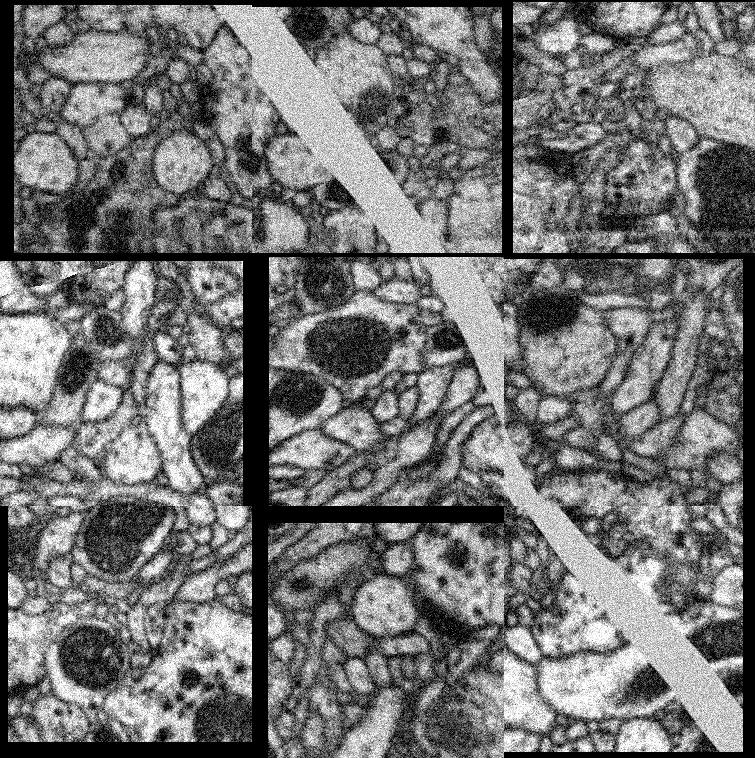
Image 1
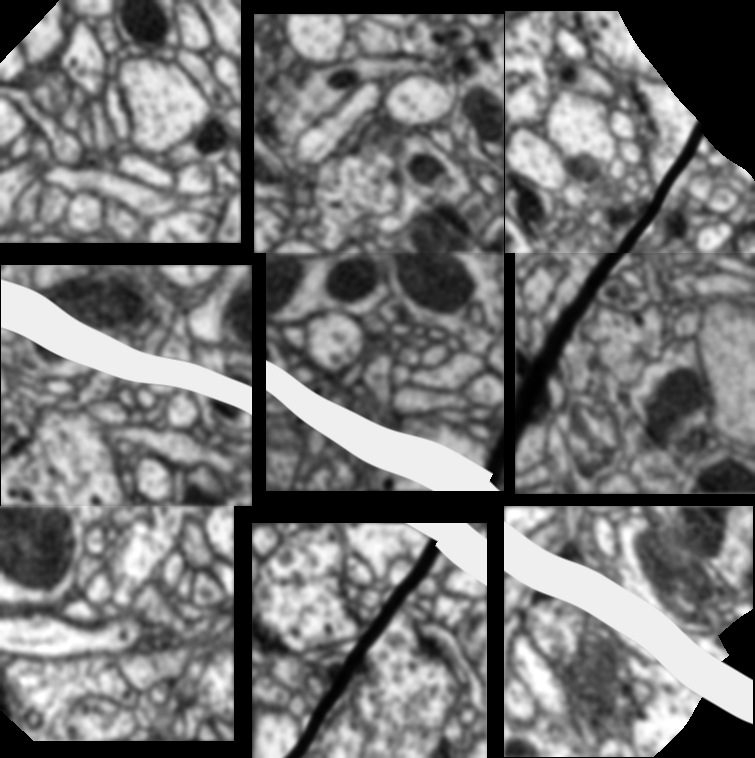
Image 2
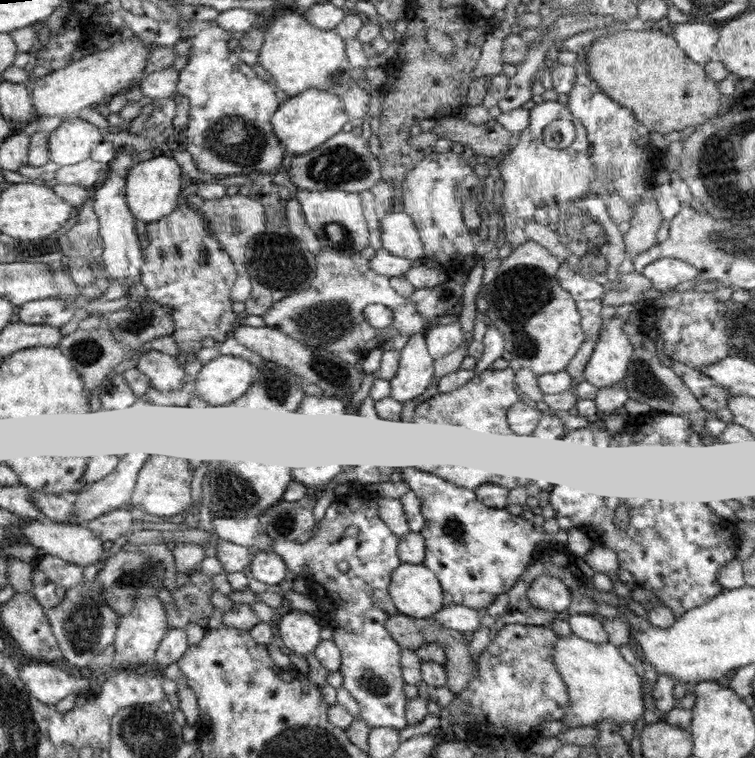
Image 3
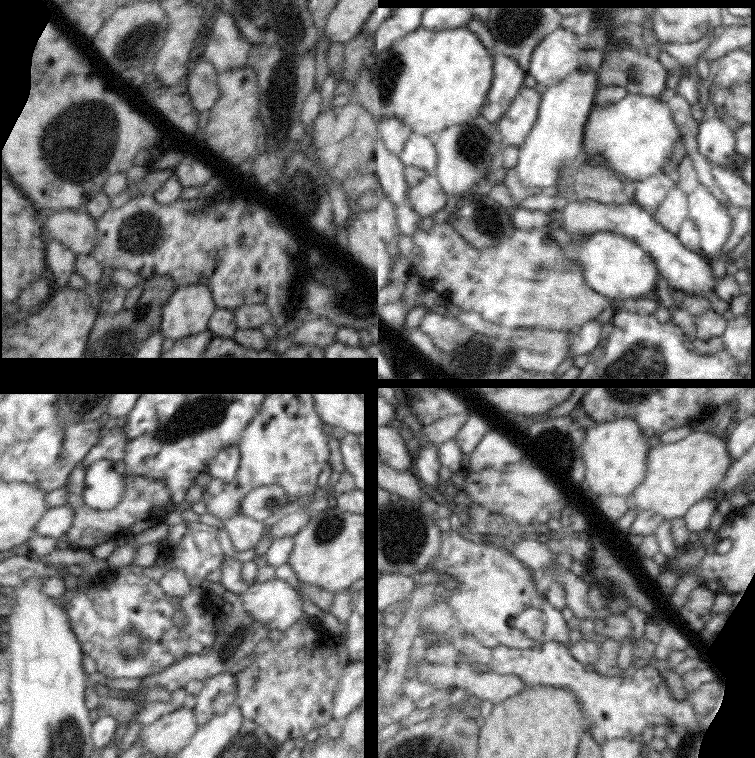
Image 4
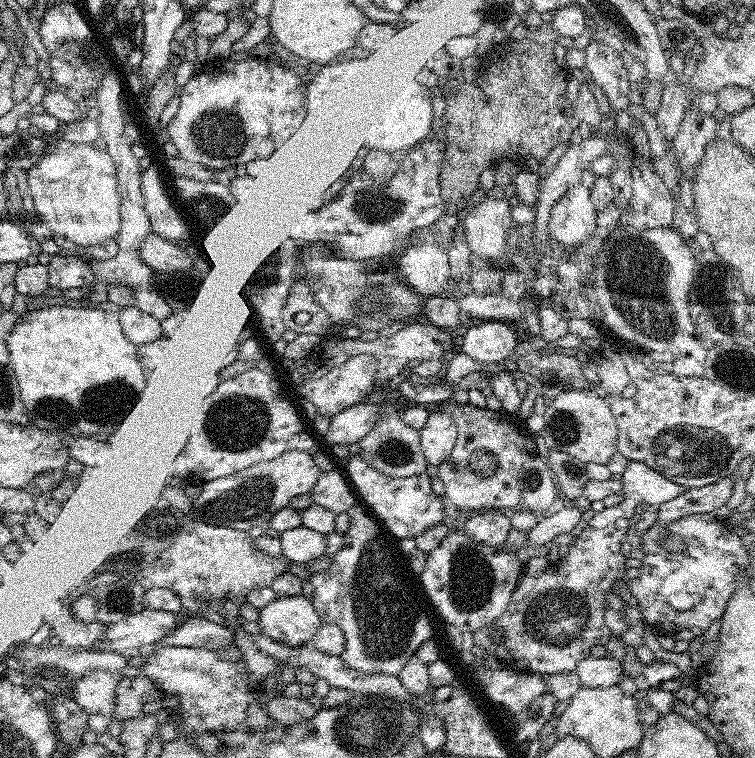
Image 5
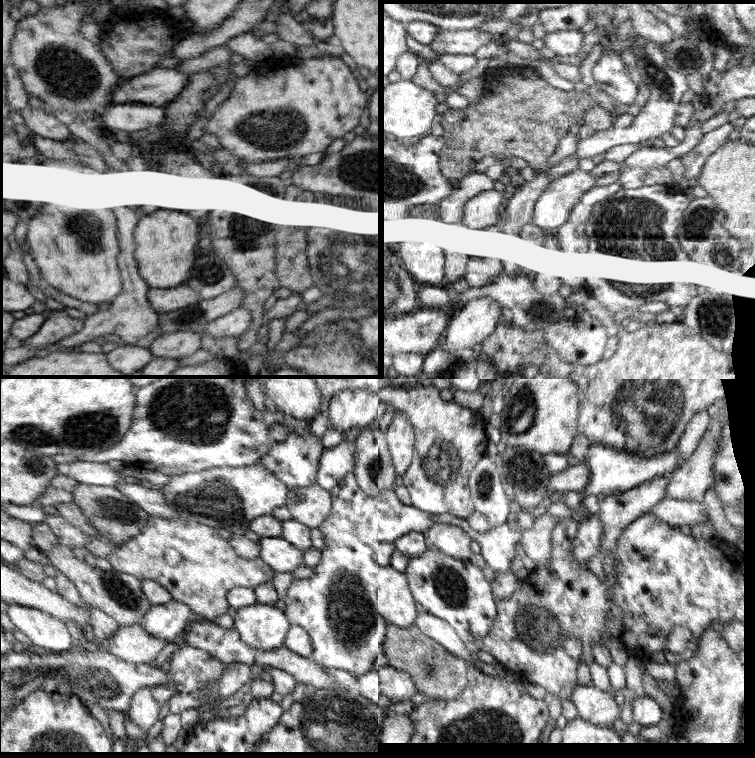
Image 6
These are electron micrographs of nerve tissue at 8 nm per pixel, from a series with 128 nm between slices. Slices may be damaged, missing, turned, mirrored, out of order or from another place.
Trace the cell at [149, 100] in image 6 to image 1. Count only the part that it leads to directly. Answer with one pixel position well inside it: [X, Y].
[85, 103]

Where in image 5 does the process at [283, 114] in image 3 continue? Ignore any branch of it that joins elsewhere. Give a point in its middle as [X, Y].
[396, 116]

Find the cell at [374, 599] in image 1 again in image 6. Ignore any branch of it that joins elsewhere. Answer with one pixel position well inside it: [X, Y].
[392, 596]

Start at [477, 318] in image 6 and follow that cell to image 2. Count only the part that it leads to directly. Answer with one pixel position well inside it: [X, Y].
[489, 389]

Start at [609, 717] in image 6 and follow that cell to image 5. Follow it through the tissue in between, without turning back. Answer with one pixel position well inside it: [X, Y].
[596, 672]

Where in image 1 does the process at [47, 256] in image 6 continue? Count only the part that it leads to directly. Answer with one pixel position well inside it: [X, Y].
[42, 162]

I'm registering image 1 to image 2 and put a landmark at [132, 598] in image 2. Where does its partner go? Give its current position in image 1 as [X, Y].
[348, 733]

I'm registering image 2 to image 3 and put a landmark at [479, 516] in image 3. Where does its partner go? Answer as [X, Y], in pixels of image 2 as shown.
[330, 581]

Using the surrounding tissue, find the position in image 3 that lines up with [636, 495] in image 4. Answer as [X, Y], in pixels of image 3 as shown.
[338, 78]

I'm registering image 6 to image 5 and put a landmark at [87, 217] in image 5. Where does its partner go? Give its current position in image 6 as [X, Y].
[84, 270]

